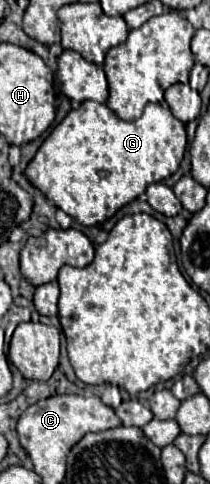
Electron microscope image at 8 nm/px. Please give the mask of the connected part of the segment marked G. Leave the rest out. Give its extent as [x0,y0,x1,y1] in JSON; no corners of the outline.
[24,100,186,226]

